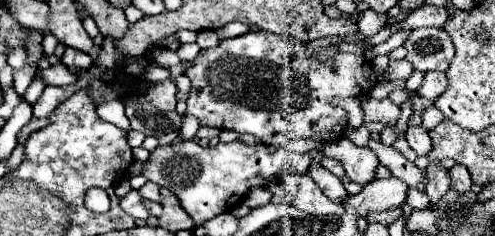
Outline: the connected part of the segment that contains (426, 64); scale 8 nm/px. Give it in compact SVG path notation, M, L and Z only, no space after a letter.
M436 27L414 29L404 45L408 47L406 59L414 65L414 69L424 73L448 69L456 53L448 33Z

